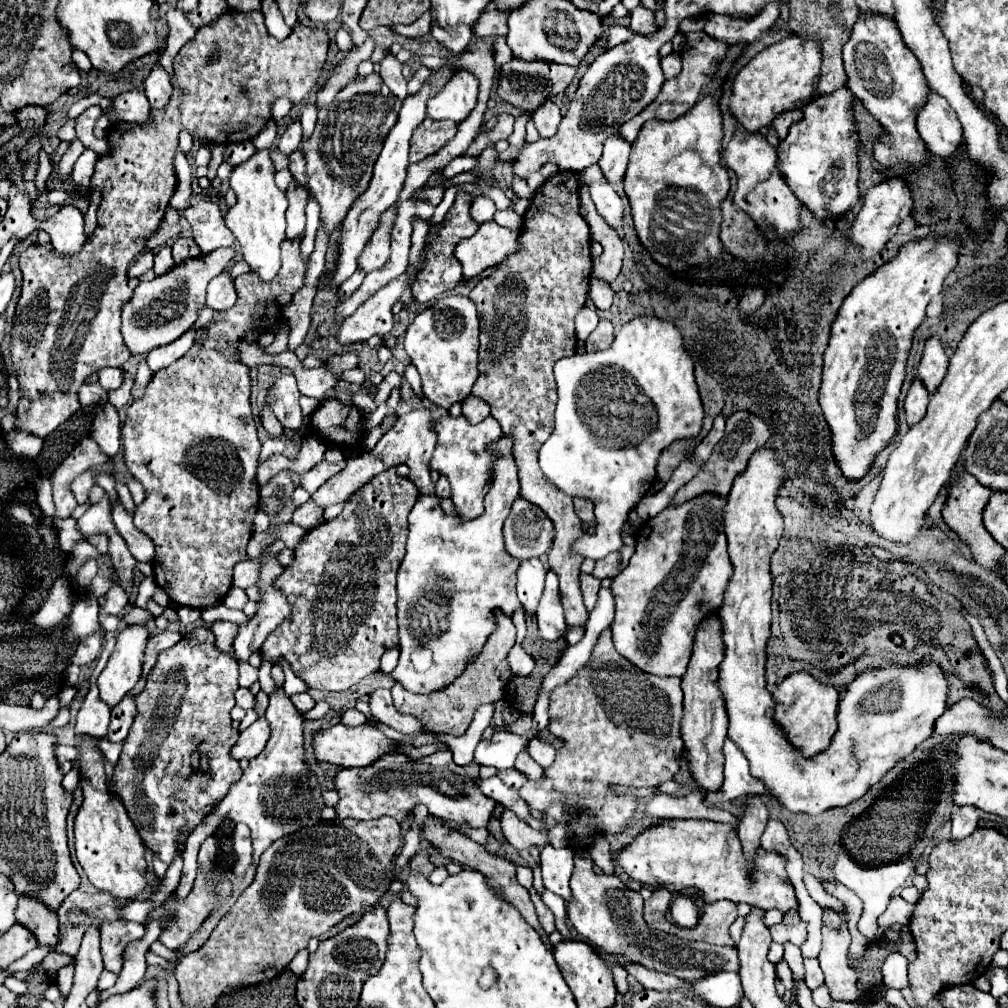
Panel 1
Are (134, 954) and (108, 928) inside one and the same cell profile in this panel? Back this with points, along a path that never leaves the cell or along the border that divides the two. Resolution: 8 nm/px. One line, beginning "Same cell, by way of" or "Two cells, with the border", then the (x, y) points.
Two cells, with the border (118, 975), (123, 966), (124, 950), (129, 943), (141, 940), (144, 937), (146, 926)

